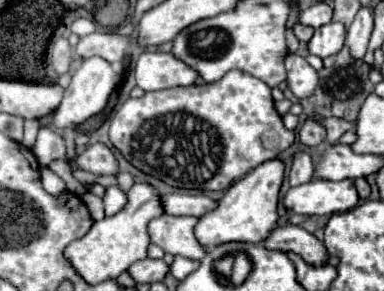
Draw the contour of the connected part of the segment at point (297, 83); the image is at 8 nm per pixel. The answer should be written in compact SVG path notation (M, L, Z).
M296 53L286 57L286 71L288 71L288 87L298 99L308 97L318 85L318 73L308 65L308 61Z

